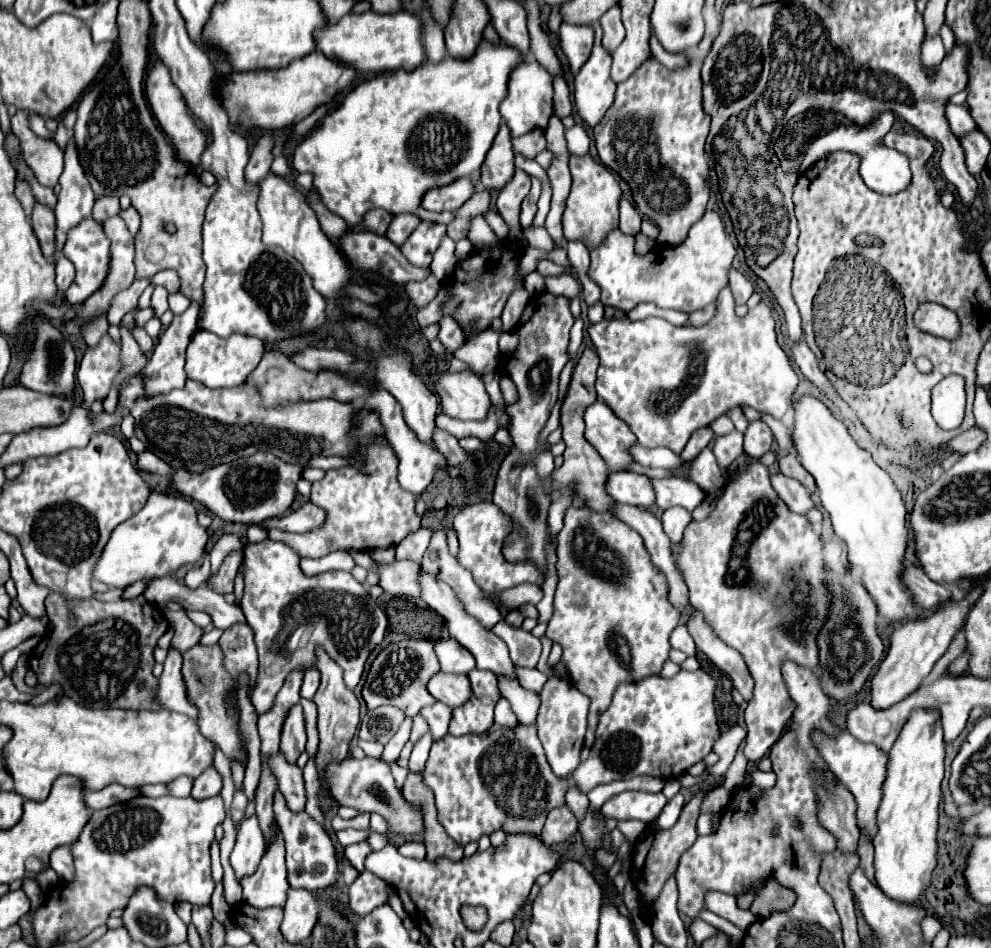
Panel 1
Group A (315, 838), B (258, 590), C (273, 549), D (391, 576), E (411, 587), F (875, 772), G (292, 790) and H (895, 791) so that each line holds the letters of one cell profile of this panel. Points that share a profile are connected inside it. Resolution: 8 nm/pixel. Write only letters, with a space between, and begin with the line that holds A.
A
B C
D E
F
G
H

